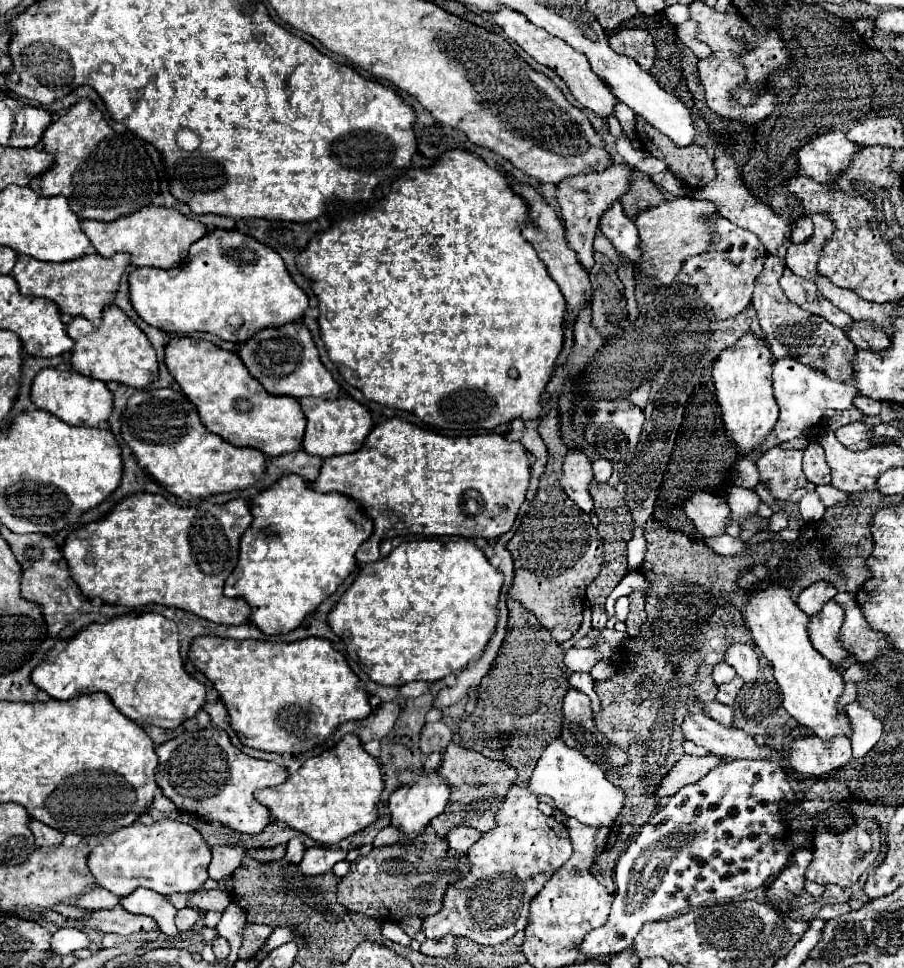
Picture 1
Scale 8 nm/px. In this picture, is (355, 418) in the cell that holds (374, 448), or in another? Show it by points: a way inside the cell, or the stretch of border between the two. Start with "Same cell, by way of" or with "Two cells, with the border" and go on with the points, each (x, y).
Two cells, with the border (324, 460), (336, 457), (337, 455), (346, 455), (360, 451), (361, 447), (364, 447), (365, 439), (374, 429), (374, 424)

